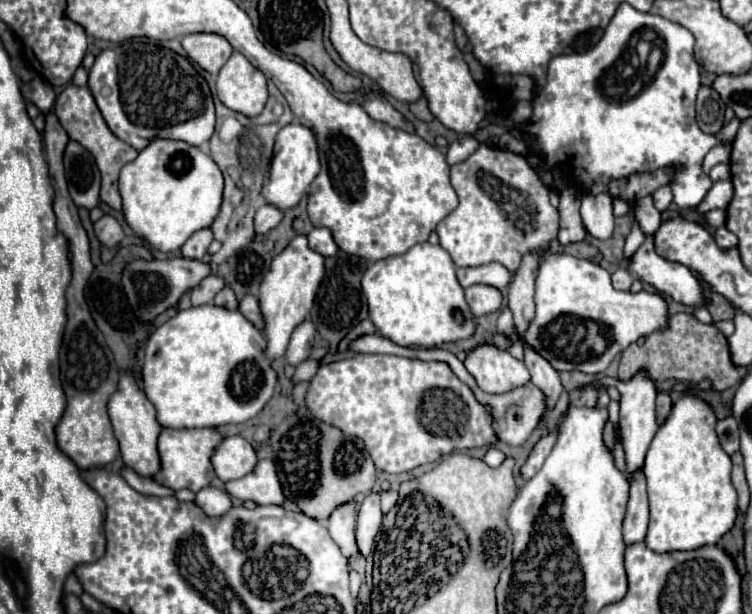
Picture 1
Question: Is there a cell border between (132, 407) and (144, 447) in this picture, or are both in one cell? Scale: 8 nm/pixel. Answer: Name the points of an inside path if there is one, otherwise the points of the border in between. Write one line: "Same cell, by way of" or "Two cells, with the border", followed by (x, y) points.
Same cell, by way of (145, 443)

